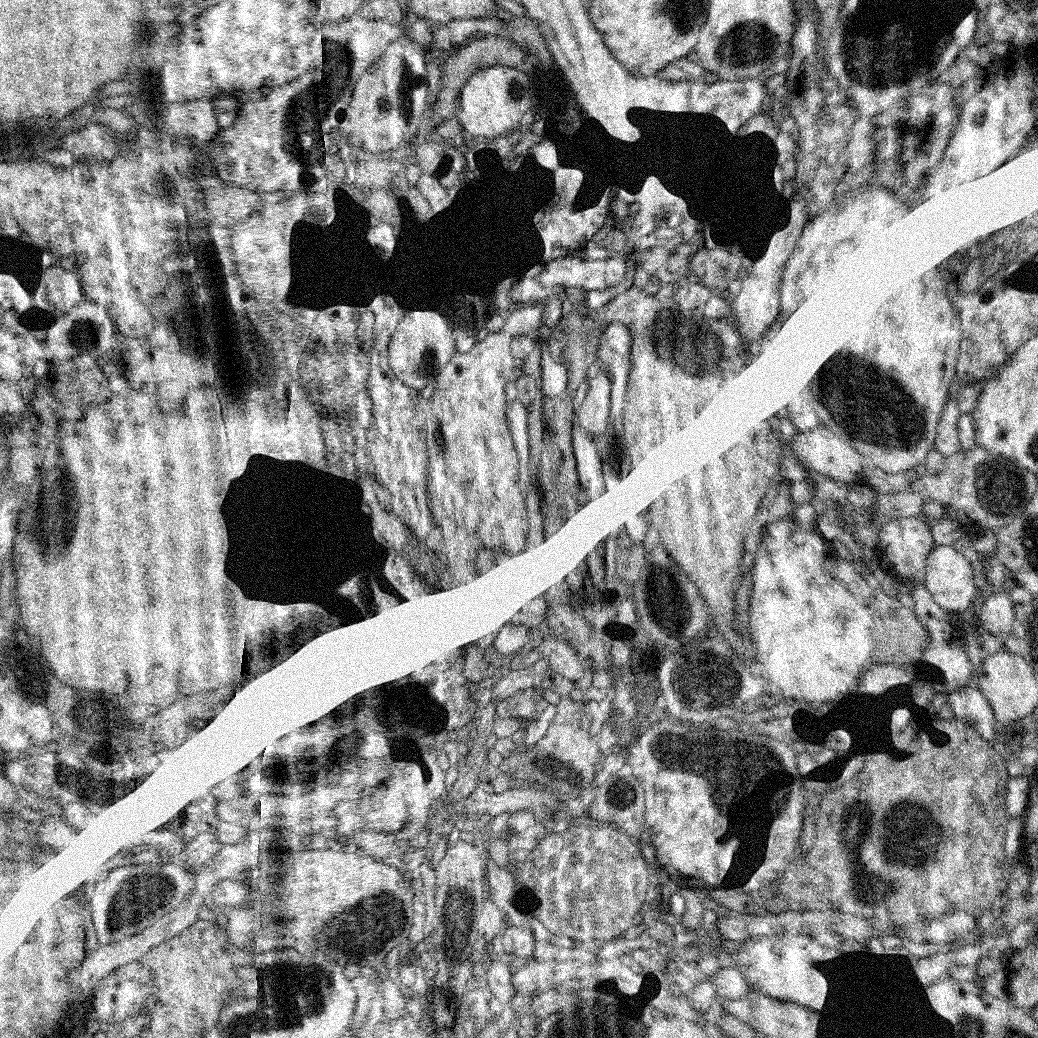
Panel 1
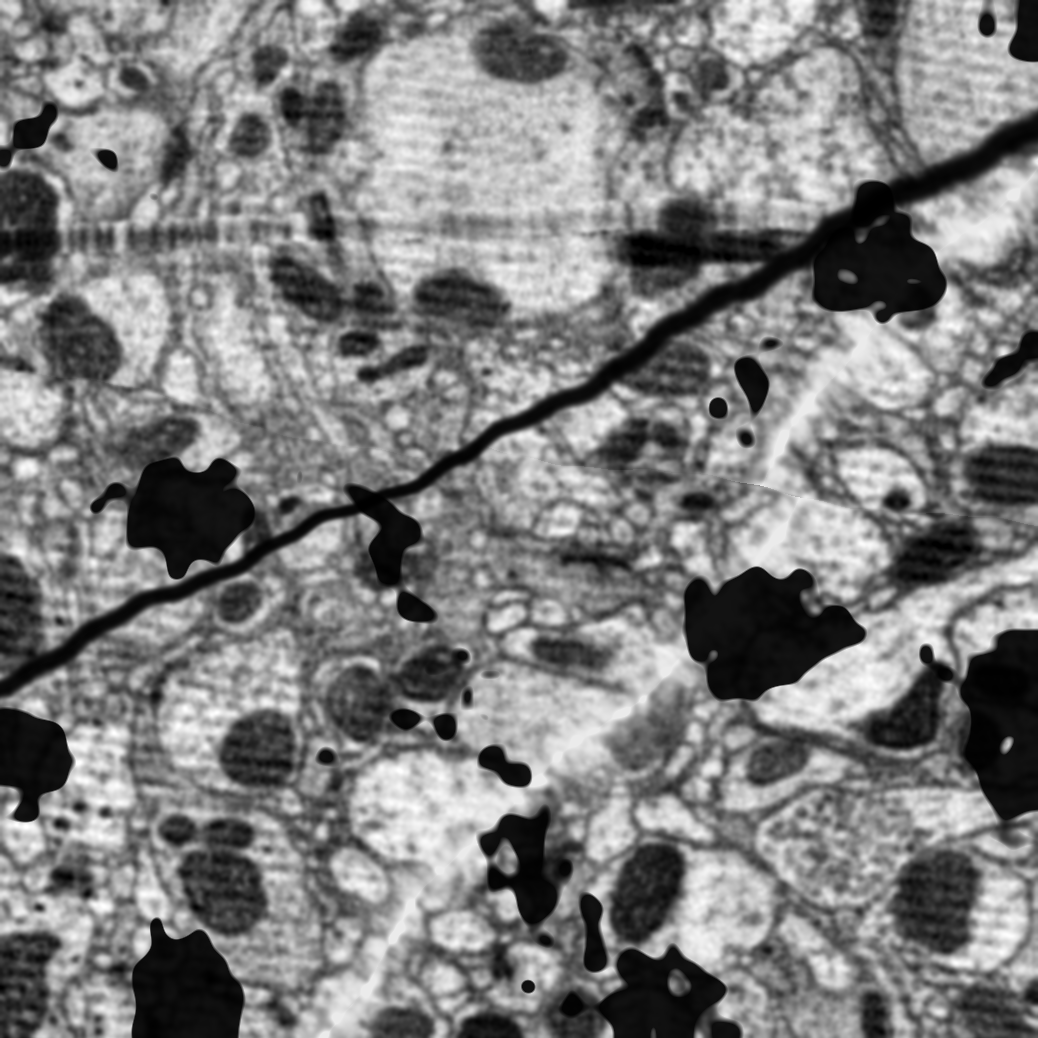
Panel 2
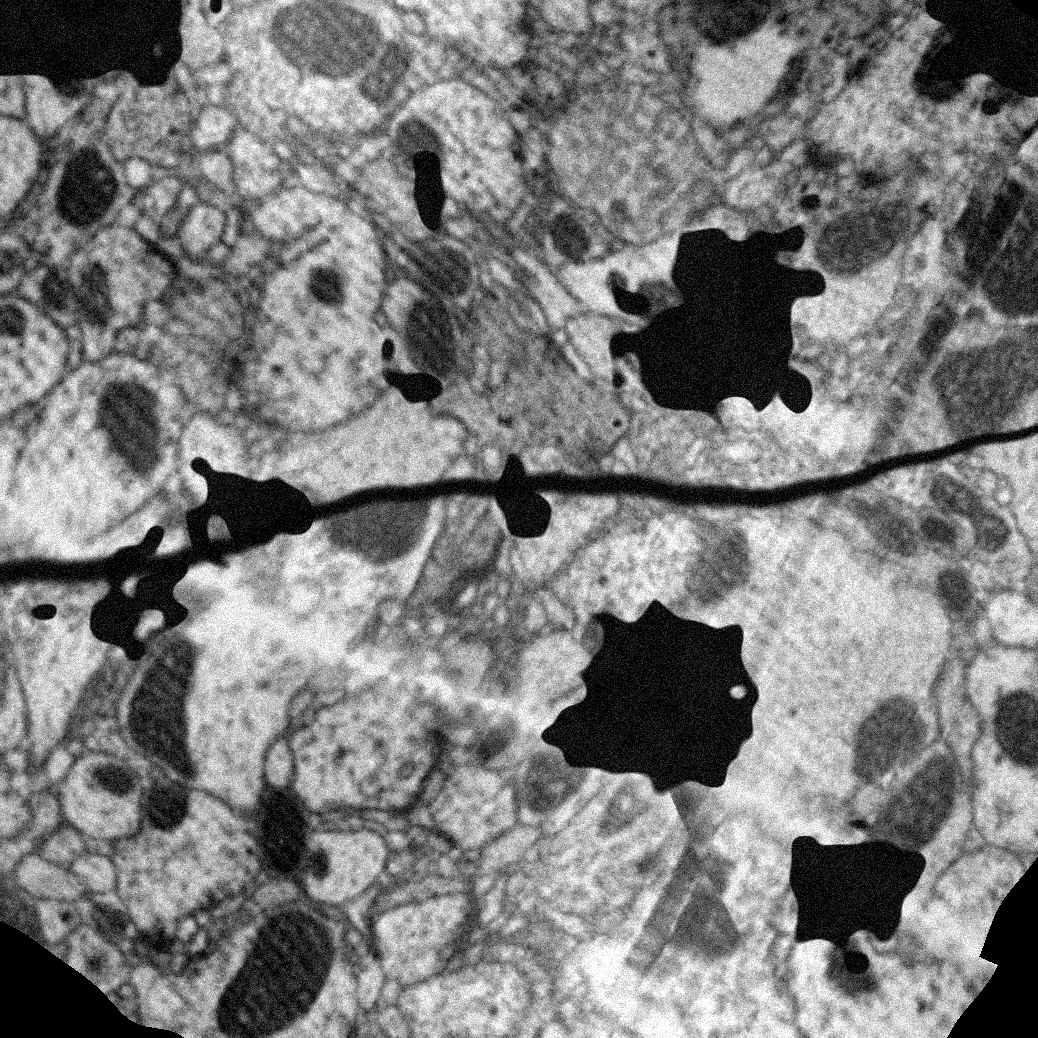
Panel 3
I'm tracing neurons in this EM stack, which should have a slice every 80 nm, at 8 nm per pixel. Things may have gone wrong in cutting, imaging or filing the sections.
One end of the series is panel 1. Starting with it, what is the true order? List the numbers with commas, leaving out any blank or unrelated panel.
1, 2, 3

